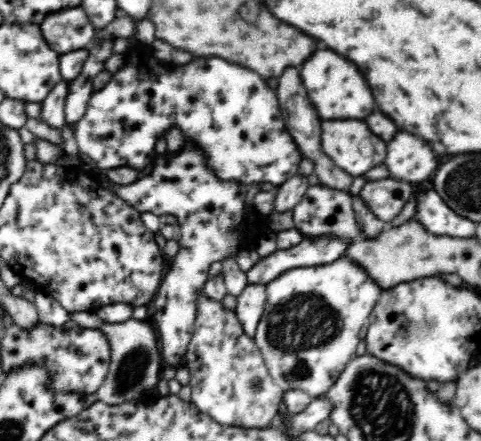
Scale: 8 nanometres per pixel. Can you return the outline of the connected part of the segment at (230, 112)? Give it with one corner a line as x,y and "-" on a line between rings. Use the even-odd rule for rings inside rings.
150,51
142,55
129,54
111,80
101,90
94,91
86,114
72,125
72,130
79,151
87,154
99,167
131,167
141,177
143,170
153,164
157,156
157,140
173,124
205,151
210,167
223,181
241,181
247,186
255,183
279,186
299,170
301,152
288,132
276,91
267,86
260,74
217,57
194,56
187,64
175,65
159,62

